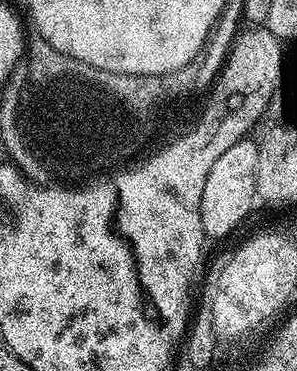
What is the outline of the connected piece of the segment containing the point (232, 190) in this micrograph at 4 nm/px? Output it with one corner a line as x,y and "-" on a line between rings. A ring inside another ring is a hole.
251,138
233,142
217,162
209,170
209,178
205,178
205,190
201,190
201,226
204,237
219,240
227,236
247,215
251,207
257,204
255,191
255,171
257,170
257,154
259,147

